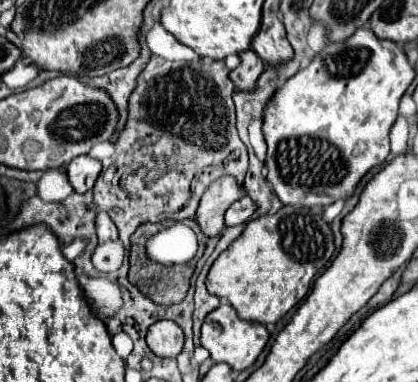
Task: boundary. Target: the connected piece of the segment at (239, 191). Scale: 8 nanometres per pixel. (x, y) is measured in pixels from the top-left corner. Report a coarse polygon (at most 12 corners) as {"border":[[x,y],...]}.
{"border":[[229,176],[213,182],[195,216],[207,238],[223,234],[223,214],[243,188]]}

